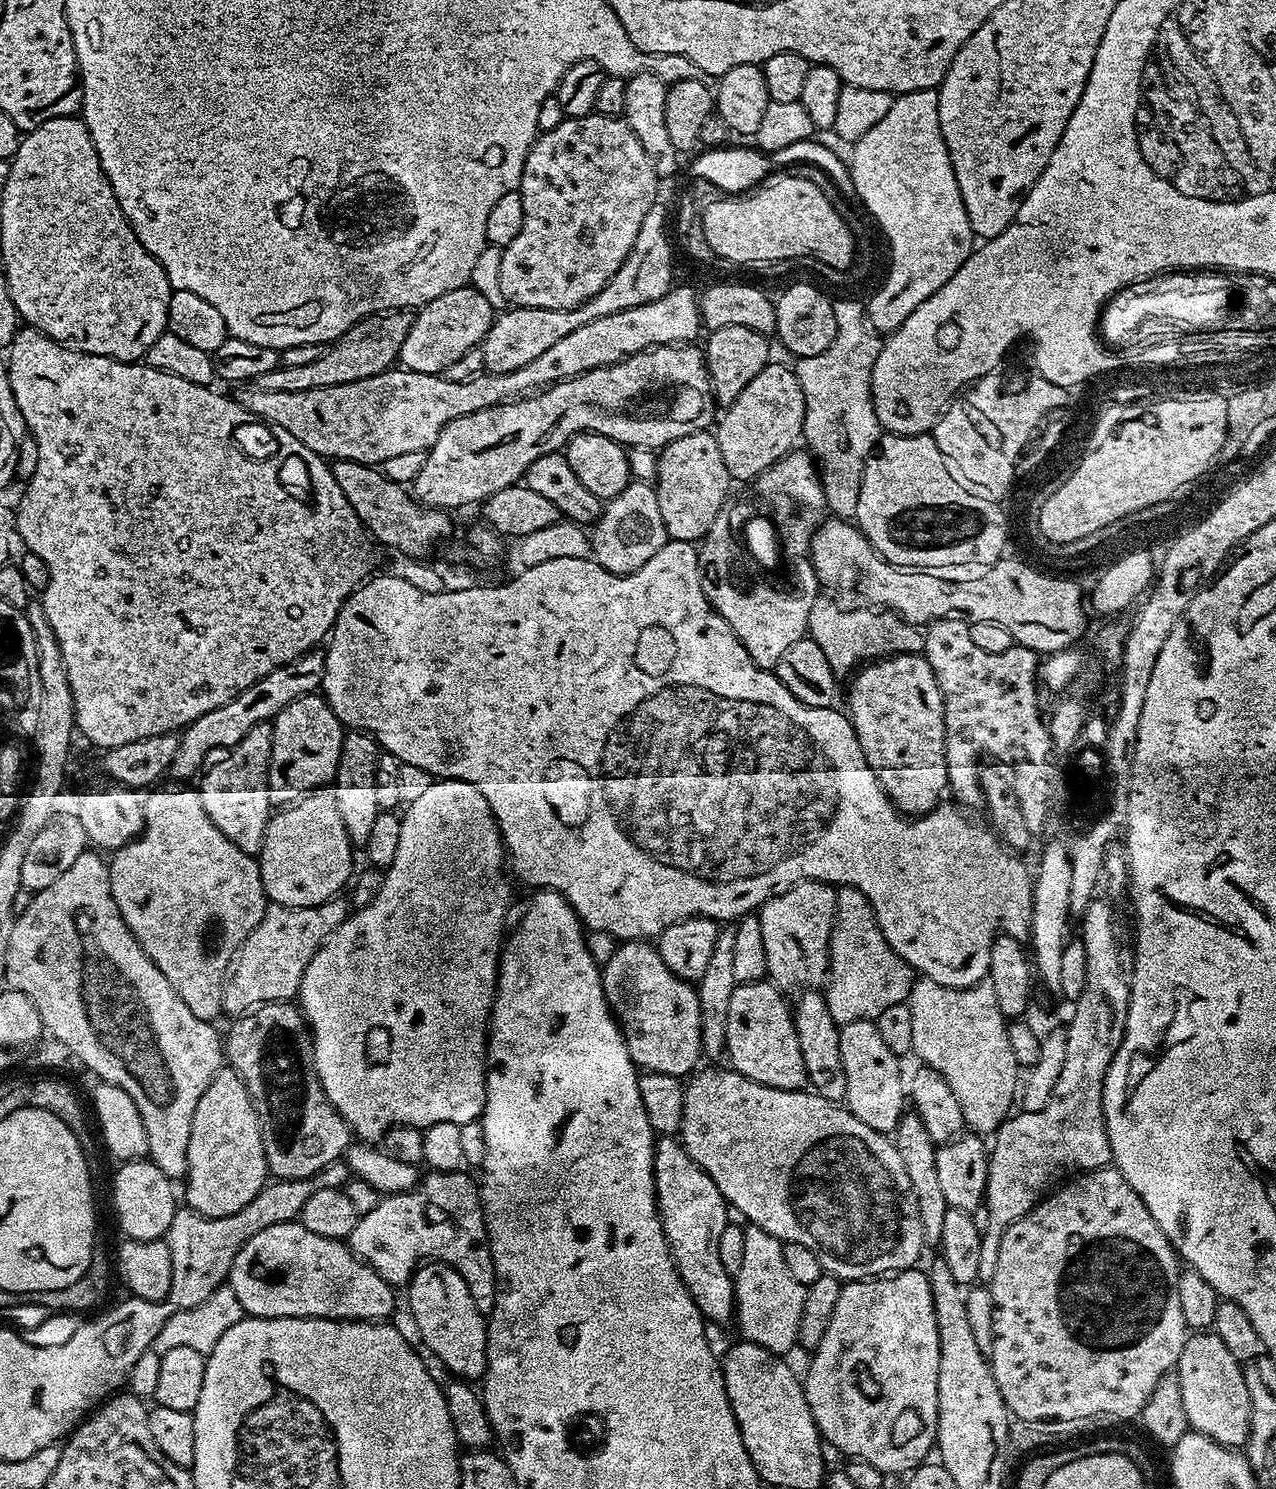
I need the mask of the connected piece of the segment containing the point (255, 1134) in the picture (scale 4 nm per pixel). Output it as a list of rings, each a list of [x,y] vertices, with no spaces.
[[[221,1067],[210,1086],[206,1086],[206,1094],[198,1098],[194,1122],[190,1122],[187,1207],[206,1217],[234,1214],[265,1191],[264,1179],[269,1176],[260,1123],[251,1096],[232,1067]]]

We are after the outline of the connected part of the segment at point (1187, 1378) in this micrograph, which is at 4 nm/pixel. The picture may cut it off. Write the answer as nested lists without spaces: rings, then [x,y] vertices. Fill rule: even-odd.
[[[1193,1331],[1184,1341],[1184,1349],[1174,1371],[1178,1382],[1182,1382],[1182,1403],[1186,1406],[1189,1429],[1206,1434],[1214,1442],[1225,1444],[1228,1448],[1243,1449],[1250,1434],[1250,1390],[1246,1386],[1241,1361],[1236,1360],[1230,1350],[1226,1350],[1226,1342],[1222,1342],[1222,1338],[1218,1338],[1215,1331]]]

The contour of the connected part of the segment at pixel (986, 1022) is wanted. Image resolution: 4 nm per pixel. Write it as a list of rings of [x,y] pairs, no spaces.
[[[920,976],[913,979],[912,993],[908,995],[906,1003],[914,1025],[914,1056],[920,1059],[921,1065],[938,1070],[938,1074],[946,1078],[950,1090],[954,1090],[954,1098],[958,1098],[958,1106],[962,1106],[965,1125],[973,1133],[995,1133],[1000,1123],[1007,1120],[1013,1111],[1018,1096],[1018,1065],[1014,1050],[1010,1050],[1008,1024],[1002,1010],[998,1010],[998,994],[994,994],[994,986],[987,978],[980,978],[969,988],[947,988],[930,978]]]

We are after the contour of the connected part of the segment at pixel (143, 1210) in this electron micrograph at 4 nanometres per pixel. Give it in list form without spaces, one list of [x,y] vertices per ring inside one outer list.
[[[129,1160],[121,1163],[112,1180],[112,1208],[116,1211],[116,1220],[120,1223],[123,1235],[130,1240],[158,1240],[167,1237],[170,1222],[178,1207],[176,1196],[172,1193],[173,1181],[158,1170],[151,1160]]]

